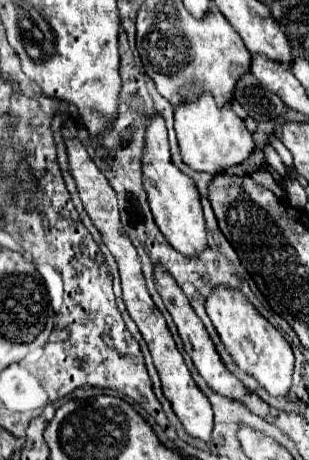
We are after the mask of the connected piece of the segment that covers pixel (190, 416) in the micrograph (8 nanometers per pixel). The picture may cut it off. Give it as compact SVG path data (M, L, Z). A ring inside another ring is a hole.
M69 120L65 124L63 138L65 138L65 144L67 144L69 168L71 168L71 174L73 174L75 182L77 182L79 196L81 196L81 200L85 204L85 210L89 212L93 224L97 226L97 230L101 230L105 246L111 250L111 254L117 260L121 286L123 286L123 302L127 306L129 316L139 326L139 332L143 334L143 340L149 346L149 352L153 356L153 364L155 364L155 368L159 372L159 378L161 378L161 384L163 384L163 394L171 402L171 408L177 414L177 418L181 420L185 432L189 436L193 436L193 438L209 442L211 440L211 432L213 432L213 410L211 410L211 404L209 404L207 396L193 382L193 378L191 378L191 374L189 374L185 362L183 362L183 356L177 350L175 340L173 340L173 336L171 336L171 332L167 328L167 322L165 322L163 314L159 312L159 308L155 306L155 302L153 302L153 298L151 298L151 294L147 290L145 276L141 272L141 258L139 258L135 246L131 244L129 236L123 232L123 226L121 226L121 220L119 220L119 206L117 206L115 190L109 186L109 180L103 176L103 172L89 158L87 150L81 146L81 142L77 138L75 122Z

